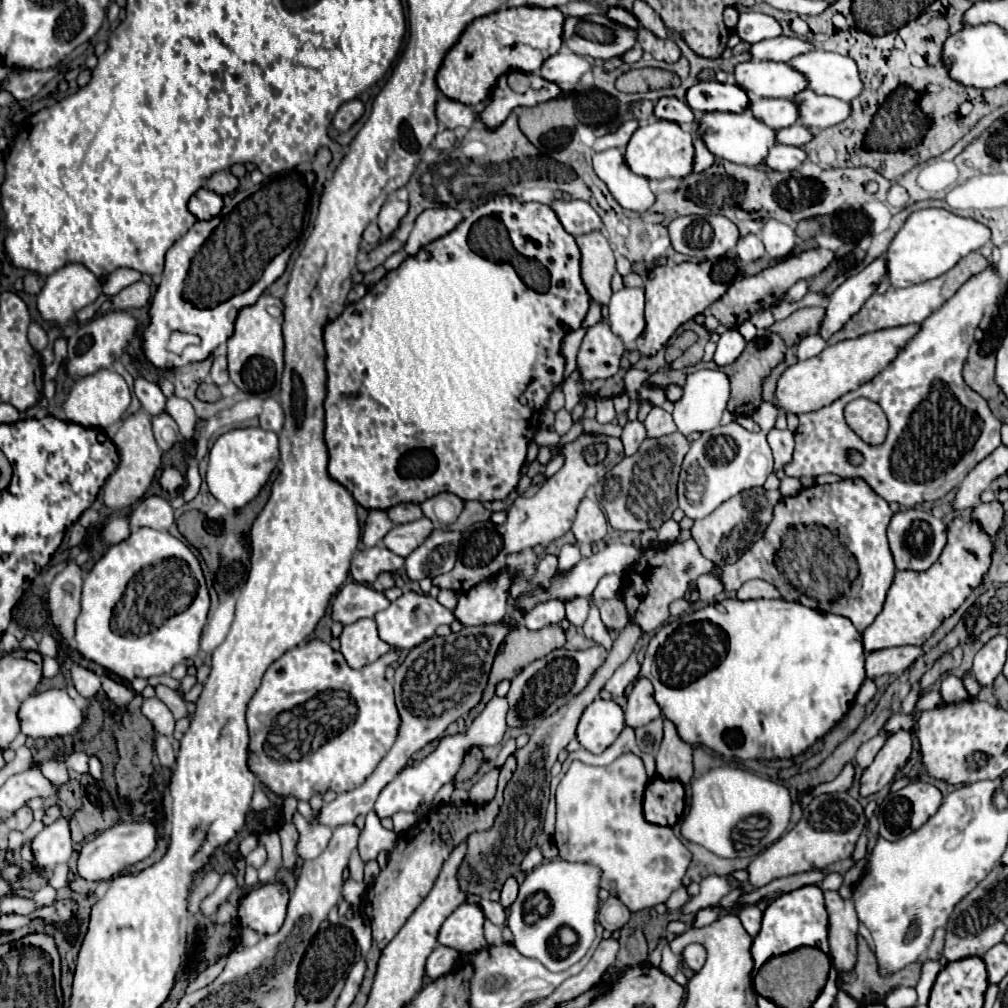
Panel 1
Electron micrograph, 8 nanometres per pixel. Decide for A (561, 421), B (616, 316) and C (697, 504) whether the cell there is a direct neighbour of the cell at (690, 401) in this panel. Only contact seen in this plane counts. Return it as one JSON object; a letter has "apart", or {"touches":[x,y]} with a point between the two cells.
{"A":"apart","B":"apart","C":{"touches":[711,429]}}

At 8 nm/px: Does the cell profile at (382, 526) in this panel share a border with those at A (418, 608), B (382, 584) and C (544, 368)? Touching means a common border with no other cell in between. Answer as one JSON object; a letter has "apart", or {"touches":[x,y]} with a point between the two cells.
{"A":"apart","B":"apart","C":{"touches":[378,509]}}

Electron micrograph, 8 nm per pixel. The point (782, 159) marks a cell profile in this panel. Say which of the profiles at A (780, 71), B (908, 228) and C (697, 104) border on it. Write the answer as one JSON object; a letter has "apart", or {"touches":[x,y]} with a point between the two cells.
{"A":"apart","B":"apart","C":"apart"}

